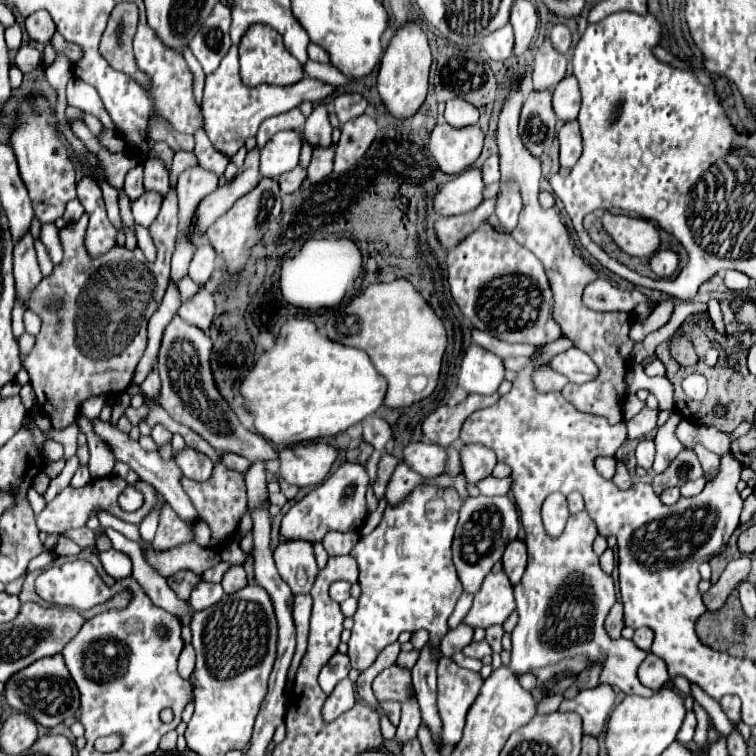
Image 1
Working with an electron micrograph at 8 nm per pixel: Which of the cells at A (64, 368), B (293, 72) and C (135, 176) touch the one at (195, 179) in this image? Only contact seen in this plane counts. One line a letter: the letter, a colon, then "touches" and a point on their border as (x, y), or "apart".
A: touches (177, 212)
B: apart
C: apart

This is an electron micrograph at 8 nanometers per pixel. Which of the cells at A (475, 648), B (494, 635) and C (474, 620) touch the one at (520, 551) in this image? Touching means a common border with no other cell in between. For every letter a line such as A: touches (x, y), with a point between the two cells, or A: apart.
A: apart
B: apart
C: touches (508, 578)

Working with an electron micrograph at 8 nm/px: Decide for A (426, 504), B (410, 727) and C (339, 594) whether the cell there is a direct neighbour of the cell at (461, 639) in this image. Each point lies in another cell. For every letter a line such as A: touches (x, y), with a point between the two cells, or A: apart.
A: touches (442, 638)
B: apart
C: apart

